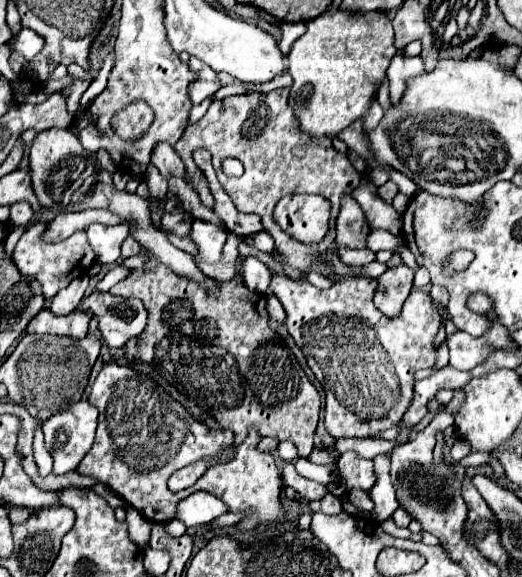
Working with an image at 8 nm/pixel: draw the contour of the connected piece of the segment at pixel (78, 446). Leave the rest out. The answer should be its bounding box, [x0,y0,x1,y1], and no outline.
[42,399,98,475]

